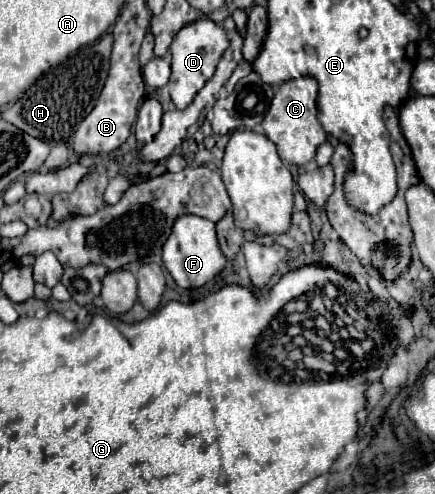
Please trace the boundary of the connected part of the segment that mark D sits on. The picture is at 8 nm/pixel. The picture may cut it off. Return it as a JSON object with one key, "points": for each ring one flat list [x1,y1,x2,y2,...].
{"points":[[200,18,192,24,186,24,174,36,174,42,170,48,170,52,172,52,172,76,170,76,168,88,170,88,172,102,176,104,178,110,184,110,192,104,198,90,206,84,208,78,212,78,216,64,222,58,222,54,228,50,228,46,230,46,230,40,226,36,224,28,220,24,214,24,208,18]]}

